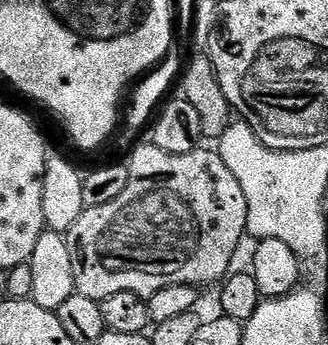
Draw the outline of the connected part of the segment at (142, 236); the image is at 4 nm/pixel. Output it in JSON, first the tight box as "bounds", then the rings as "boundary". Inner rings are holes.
{"bounds":[66,143,248,302],"boundary":[[[145,143],[133,151],[132,158],[127,158],[126,161],[128,166],[126,191],[122,191],[122,195],[118,195],[118,199],[110,199],[110,203],[102,203],[102,207],[85,209],[78,219],[78,223],[74,223],[74,227],[68,229],[66,240],[70,251],[70,263],[74,263],[76,292],[86,295],[86,299],[94,299],[98,302],[110,295],[118,295],[118,291],[130,291],[134,295],[147,299],[152,296],[152,293],[174,284],[193,285],[195,287],[212,284],[215,286],[229,276],[230,270],[233,268],[233,266],[231,267],[232,256],[235,255],[240,240],[245,240],[248,231],[246,195],[242,195],[242,183],[238,183],[234,171],[230,171],[230,167],[226,167],[226,163],[221,159],[219,152],[212,150],[211,153],[210,150],[204,148],[197,147],[186,155],[170,155],[159,149],[157,145]]]}

